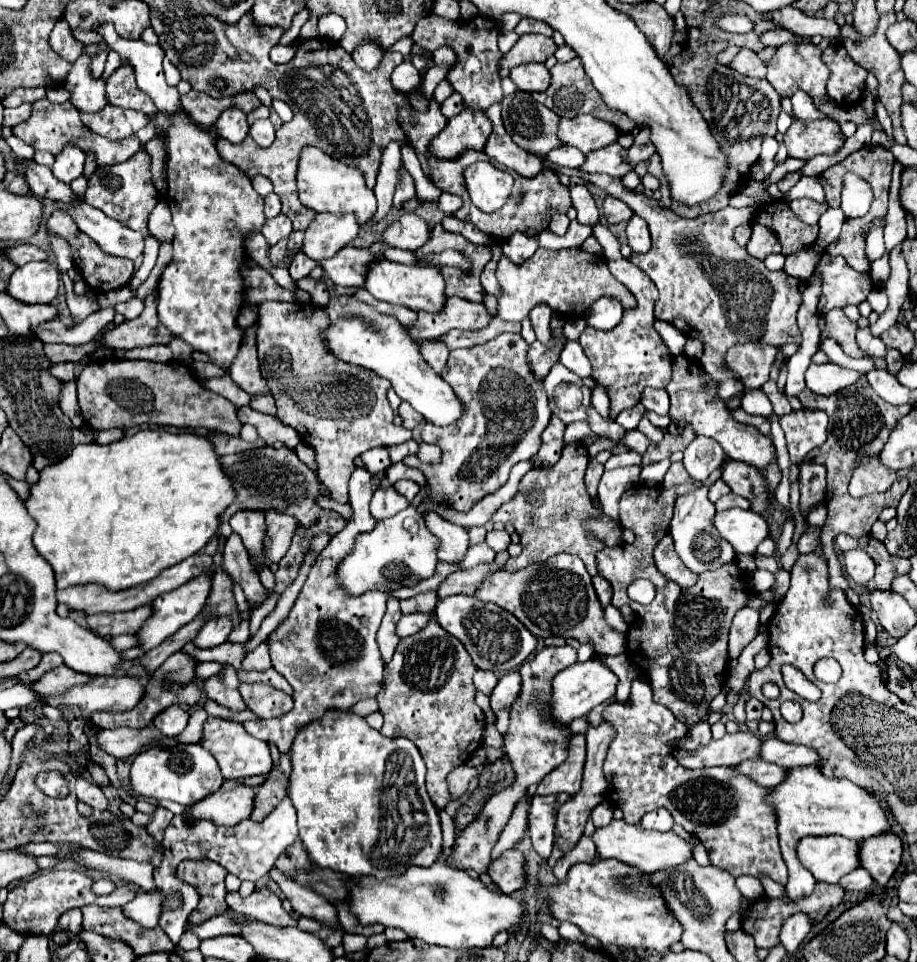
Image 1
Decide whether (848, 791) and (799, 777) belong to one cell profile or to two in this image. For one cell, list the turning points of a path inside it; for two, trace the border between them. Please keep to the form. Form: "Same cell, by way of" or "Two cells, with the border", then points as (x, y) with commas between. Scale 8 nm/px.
Same cell, by way of (824, 789)

